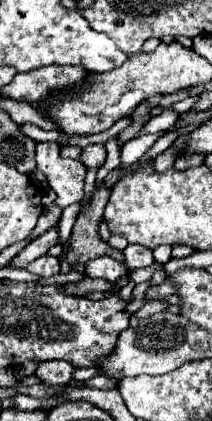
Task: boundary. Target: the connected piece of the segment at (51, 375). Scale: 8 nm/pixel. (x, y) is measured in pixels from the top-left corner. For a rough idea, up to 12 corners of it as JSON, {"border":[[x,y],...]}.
{"border":[[40,362],[34,374],[42,384],[66,386],[72,364]]}

